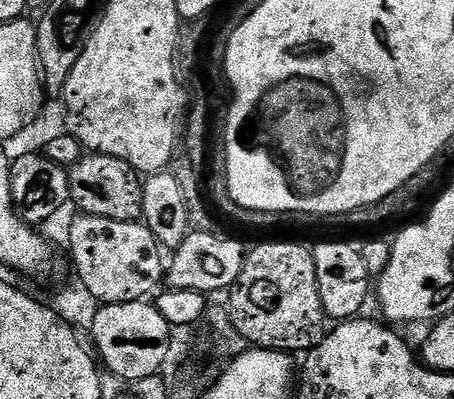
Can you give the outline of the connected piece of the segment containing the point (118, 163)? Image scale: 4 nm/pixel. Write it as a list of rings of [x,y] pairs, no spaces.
[[[85,154],[79,162],[75,162],[68,169],[69,174],[69,200],[77,203],[82,213],[86,216],[98,216],[99,218],[111,218],[115,222],[131,222],[141,220],[141,190],[142,177],[127,162],[123,162],[114,156],[100,154]]]

